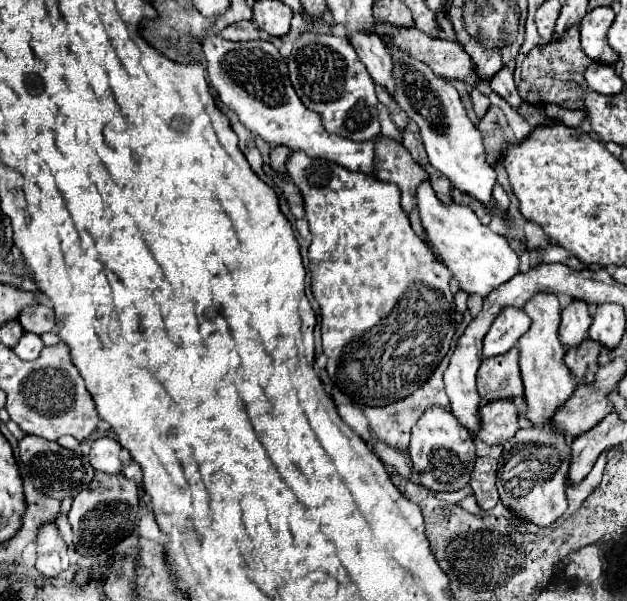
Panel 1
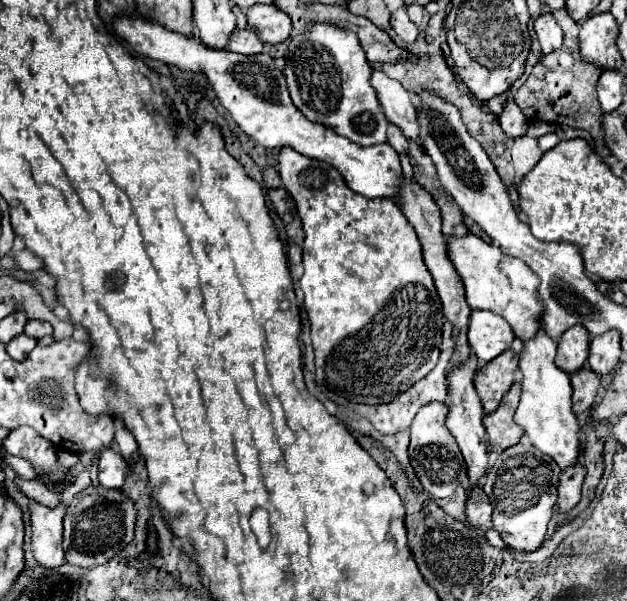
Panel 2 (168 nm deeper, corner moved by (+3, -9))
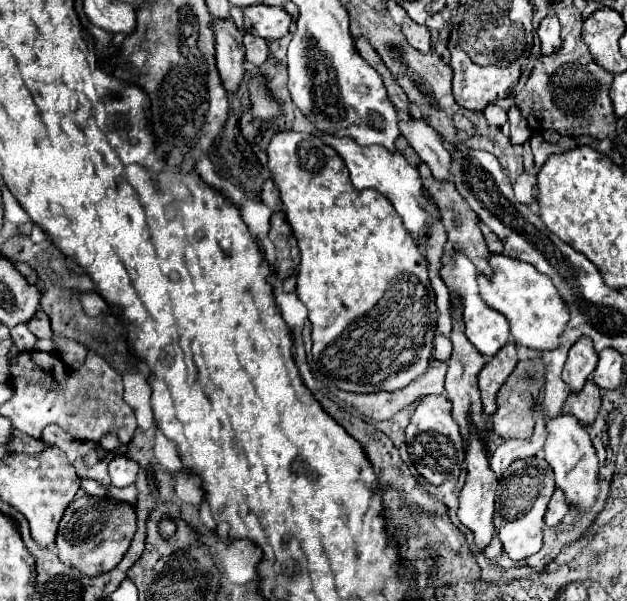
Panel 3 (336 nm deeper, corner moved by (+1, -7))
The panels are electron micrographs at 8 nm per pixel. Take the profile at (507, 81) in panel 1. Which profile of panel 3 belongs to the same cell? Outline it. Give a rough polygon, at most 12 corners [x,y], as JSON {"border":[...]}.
{"border":[[511,106],[511,142],[525,144],[531,136],[527,120]]}

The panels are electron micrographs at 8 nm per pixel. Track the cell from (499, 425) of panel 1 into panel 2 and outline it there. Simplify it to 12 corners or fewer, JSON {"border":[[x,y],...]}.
{"border":[[515,382],[499,408],[483,418],[491,446],[505,450],[521,440],[513,422],[521,384]]}

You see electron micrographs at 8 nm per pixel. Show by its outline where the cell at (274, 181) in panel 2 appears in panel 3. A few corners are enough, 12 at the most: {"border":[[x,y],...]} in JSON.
{"border":[[271,178],[261,186],[261,202],[273,212],[283,210]]}

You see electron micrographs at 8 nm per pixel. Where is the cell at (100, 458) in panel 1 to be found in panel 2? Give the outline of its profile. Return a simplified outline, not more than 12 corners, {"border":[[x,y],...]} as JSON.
{"border":[[113,450],[99,456],[99,482],[121,488],[127,462]]}

